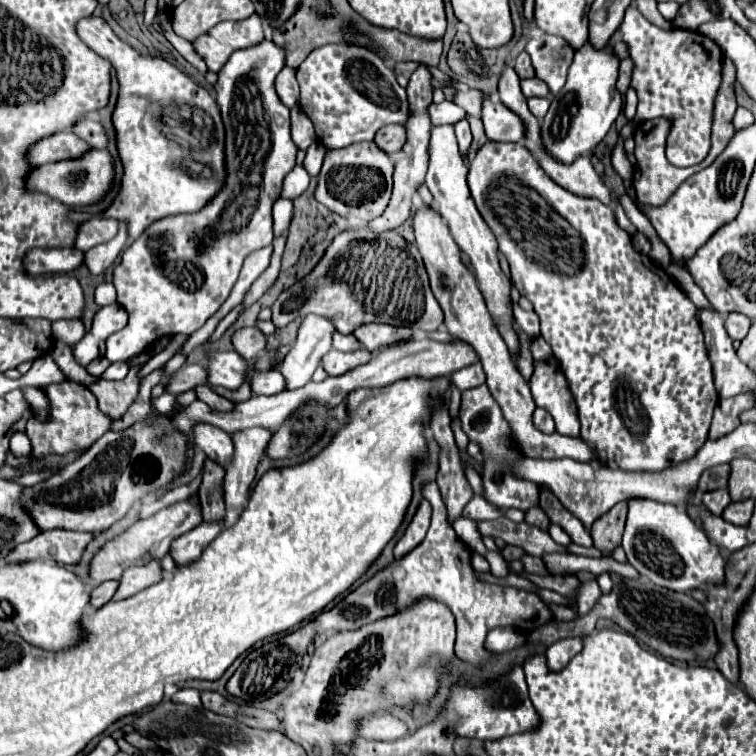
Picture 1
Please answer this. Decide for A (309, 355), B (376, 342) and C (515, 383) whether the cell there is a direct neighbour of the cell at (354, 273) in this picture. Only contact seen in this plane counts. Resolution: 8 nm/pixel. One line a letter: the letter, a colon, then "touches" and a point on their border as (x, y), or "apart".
A: touches (323, 317)
B: touches (385, 323)
C: touches (430, 285)

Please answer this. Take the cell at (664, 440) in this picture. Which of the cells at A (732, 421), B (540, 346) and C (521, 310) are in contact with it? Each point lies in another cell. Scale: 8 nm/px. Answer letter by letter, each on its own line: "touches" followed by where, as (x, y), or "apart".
A: touches (711, 418)
B: touches (548, 344)
C: touches (534, 311)

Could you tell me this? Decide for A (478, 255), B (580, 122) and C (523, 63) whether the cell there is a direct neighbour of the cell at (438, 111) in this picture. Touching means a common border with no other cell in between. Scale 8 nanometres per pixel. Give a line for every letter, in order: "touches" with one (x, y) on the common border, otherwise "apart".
A: touches (443, 124)
B: apart
C: apart

